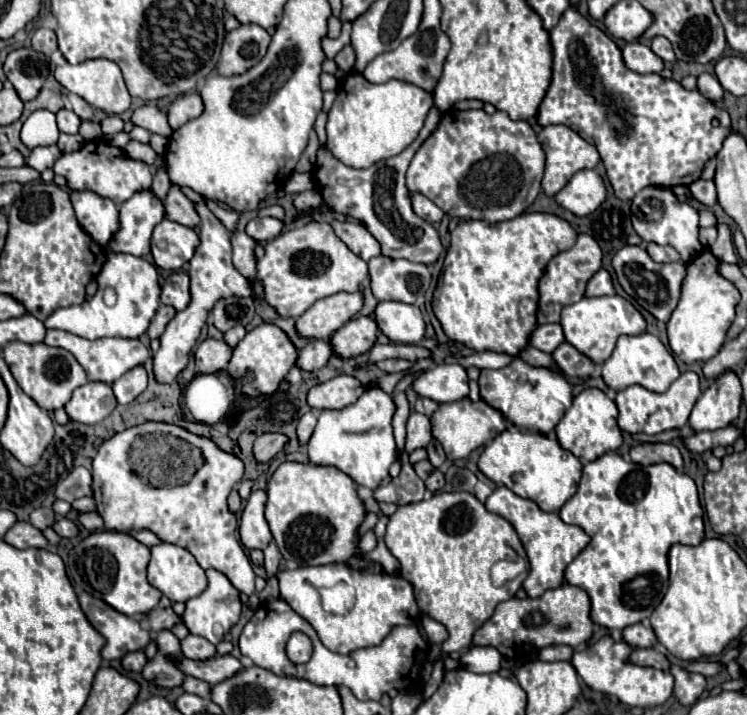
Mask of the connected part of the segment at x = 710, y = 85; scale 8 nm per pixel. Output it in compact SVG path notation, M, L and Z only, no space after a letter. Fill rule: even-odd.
M701 73L697 77L697 89L701 95L705 95L709 101L721 101L723 99L723 87L721 83L717 81L715 75L709 75L709 73Z

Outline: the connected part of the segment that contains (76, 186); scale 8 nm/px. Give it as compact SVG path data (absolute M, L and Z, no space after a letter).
M93 141L93 143L85 143L79 151L73 153L65 153L57 159L57 163L53 165L53 171L57 175L63 175L67 179L67 187L71 191L95 191L101 197L111 199L115 205L125 203L129 197L133 197L133 193L139 193L141 189L151 189L151 171L149 165L143 161L133 161L129 157L123 155L121 149L111 147L105 143L105 151L103 151L103 141Z

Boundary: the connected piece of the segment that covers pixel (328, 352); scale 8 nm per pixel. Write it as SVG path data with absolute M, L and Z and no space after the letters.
M311 339L307 343L307 347L301 349L299 359L297 359L297 367L305 369L305 371L317 371L317 369L327 365L331 355L333 355L333 347L329 341Z

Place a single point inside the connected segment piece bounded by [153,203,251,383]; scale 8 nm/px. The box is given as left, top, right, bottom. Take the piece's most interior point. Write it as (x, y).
(213, 276)

